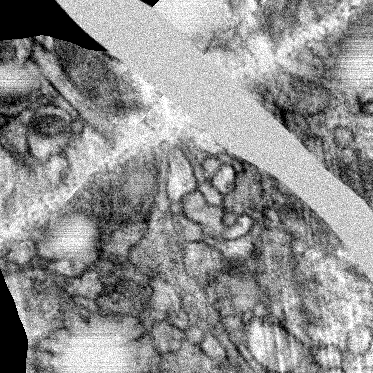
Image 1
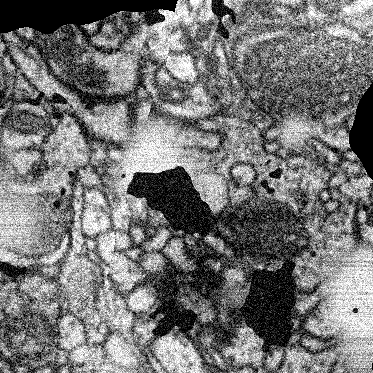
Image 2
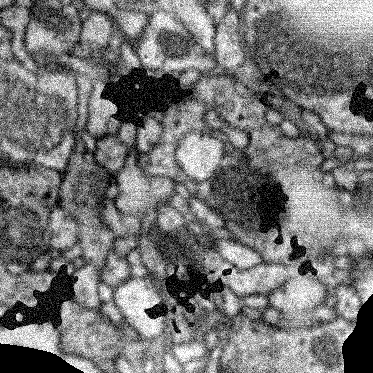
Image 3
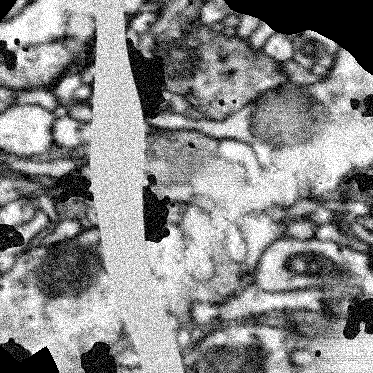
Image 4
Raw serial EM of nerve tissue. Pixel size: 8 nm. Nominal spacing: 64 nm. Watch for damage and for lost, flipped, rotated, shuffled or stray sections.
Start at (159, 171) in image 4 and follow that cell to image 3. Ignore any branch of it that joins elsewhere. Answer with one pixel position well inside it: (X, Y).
(130, 180)

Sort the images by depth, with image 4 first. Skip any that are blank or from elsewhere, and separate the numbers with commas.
4, 3, 2, 1

